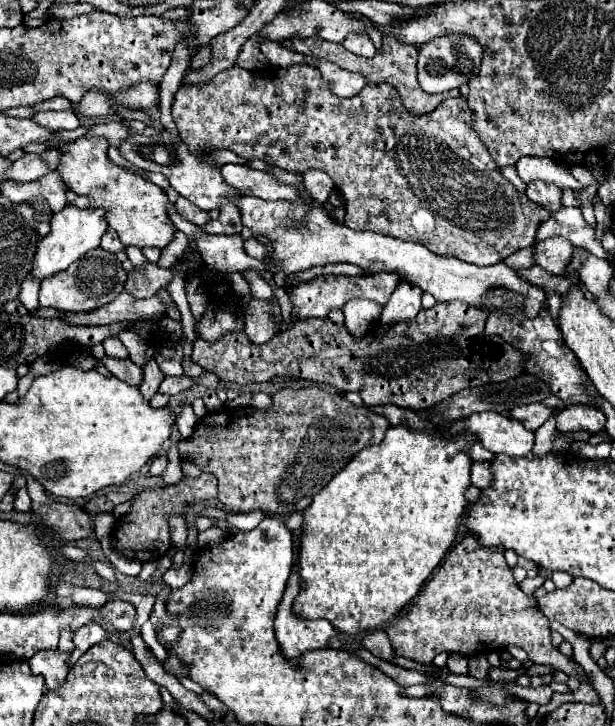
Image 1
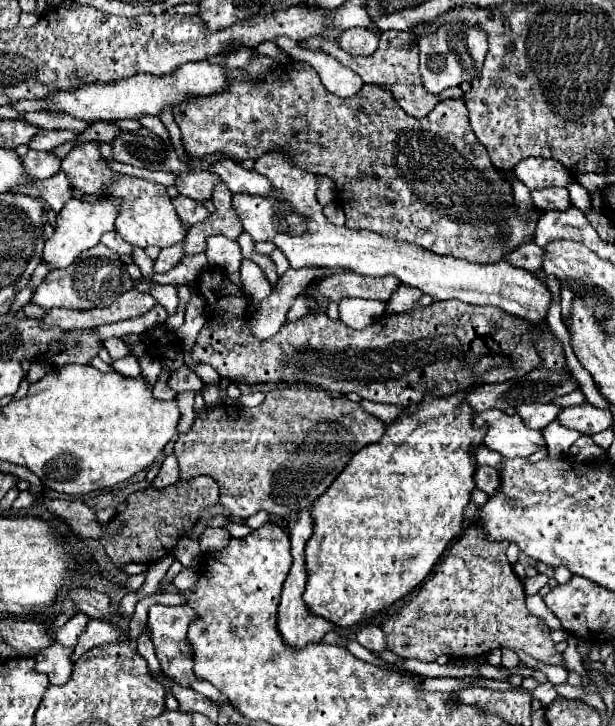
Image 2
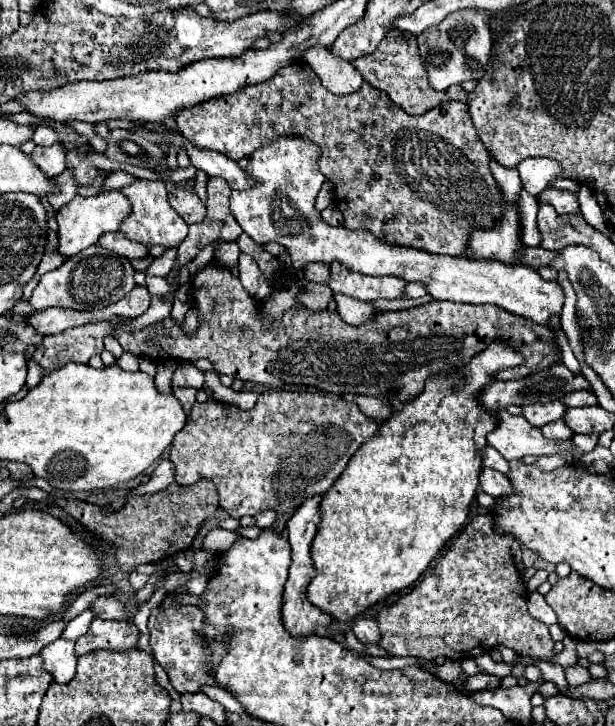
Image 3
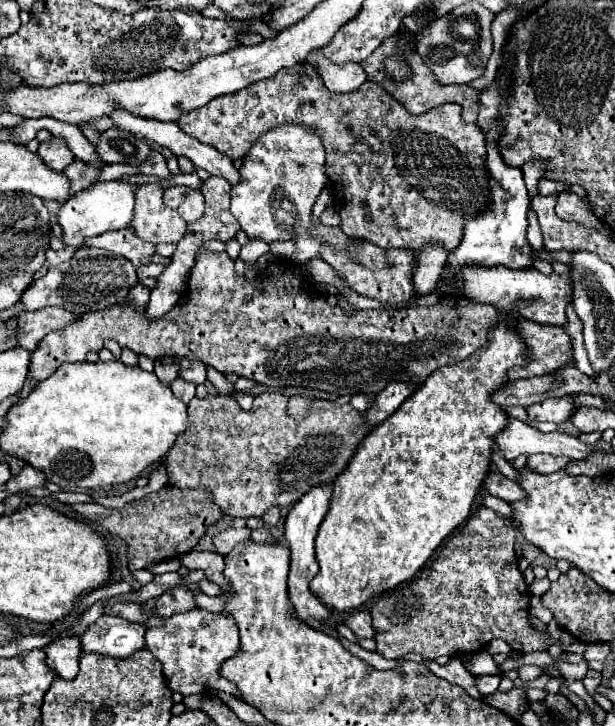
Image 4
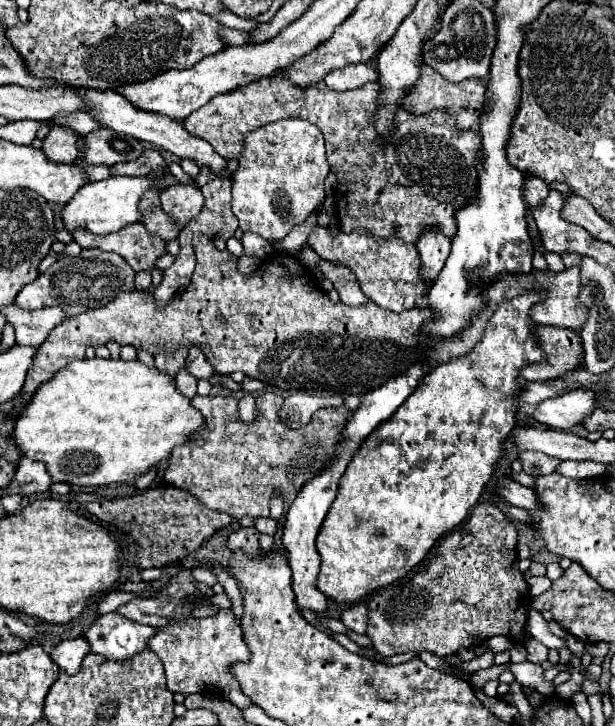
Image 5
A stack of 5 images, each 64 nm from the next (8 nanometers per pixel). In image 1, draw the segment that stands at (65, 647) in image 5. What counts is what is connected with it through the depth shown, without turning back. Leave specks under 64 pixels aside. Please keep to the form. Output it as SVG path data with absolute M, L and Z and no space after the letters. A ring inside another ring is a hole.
M42 650L36 652L34 658L30 660L32 672L44 676L46 680L46 688L54 690L60 684L64 684L66 676L68 676L68 652L60 652L60 650Z

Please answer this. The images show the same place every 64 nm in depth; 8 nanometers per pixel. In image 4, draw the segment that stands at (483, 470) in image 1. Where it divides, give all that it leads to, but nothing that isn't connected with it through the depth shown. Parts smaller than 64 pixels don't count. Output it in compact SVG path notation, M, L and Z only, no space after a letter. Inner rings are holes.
M490 472L490 476L484 480L484 488L492 496L498 496L498 498L506 500L508 504L514 504L514 502L520 502L520 500L526 500L528 498L528 494L522 490L520 484L508 480L500 472Z

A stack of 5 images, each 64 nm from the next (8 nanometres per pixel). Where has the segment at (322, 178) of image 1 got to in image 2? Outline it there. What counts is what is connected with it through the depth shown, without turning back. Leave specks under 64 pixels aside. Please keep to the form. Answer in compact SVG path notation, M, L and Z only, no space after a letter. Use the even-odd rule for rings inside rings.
M322 176L322 184L320 184L316 196L318 196L318 202L322 206L326 206L326 204L330 204L334 200L334 182L328 176Z

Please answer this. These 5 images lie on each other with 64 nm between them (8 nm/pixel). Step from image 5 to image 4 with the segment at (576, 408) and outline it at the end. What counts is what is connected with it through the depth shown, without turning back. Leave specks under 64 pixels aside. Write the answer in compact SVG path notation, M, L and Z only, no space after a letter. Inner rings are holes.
M562 396L562 398L548 398L548 400L540 402L540 404L534 404L534 406L526 408L526 412L528 412L528 416L532 420L564 424L566 420L572 418L576 408L578 406L574 402L574 396Z

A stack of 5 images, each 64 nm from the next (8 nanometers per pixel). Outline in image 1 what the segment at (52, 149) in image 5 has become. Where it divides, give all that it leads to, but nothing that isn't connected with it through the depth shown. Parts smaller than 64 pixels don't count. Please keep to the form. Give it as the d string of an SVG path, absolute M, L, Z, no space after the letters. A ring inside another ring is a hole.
M24 154L20 160L14 162L10 180L14 182L32 182L36 178L42 178L50 172L48 164L38 154Z

